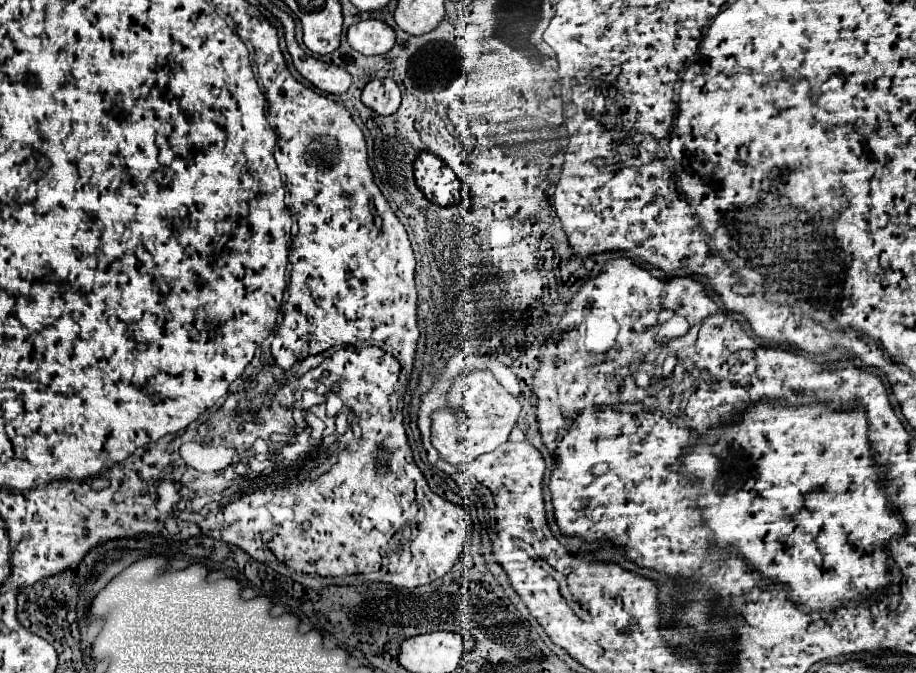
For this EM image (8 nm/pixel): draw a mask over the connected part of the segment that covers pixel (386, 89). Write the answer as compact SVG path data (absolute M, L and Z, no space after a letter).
M372 79L362 91L362 103L378 115L392 115L400 107L400 89L392 79Z

